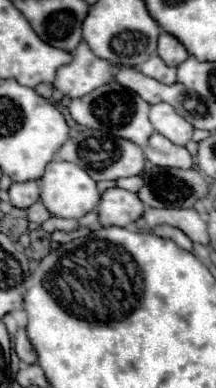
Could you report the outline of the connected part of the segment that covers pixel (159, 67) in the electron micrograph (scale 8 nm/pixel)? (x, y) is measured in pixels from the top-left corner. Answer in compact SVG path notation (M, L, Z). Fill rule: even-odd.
M153 55L149 61L145 61L143 65L137 65L137 69L141 73L145 73L147 77L153 77L165 85L173 85L177 83L177 73L175 67L169 67L163 63L163 59L159 55Z

